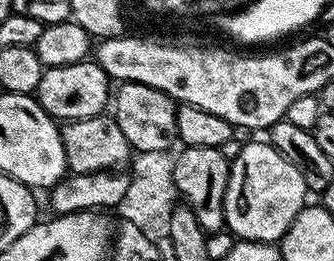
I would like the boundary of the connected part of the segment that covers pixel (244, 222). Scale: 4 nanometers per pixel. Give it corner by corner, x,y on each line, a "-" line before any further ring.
267,140
252,141
249,145
241,144
238,159
231,161
228,171
228,186
224,196
225,226
233,237
242,241
279,242
290,223
294,223
298,211
304,208
304,196
309,196
309,193
298,167
294,167
294,163
290,163
290,159
283,157

